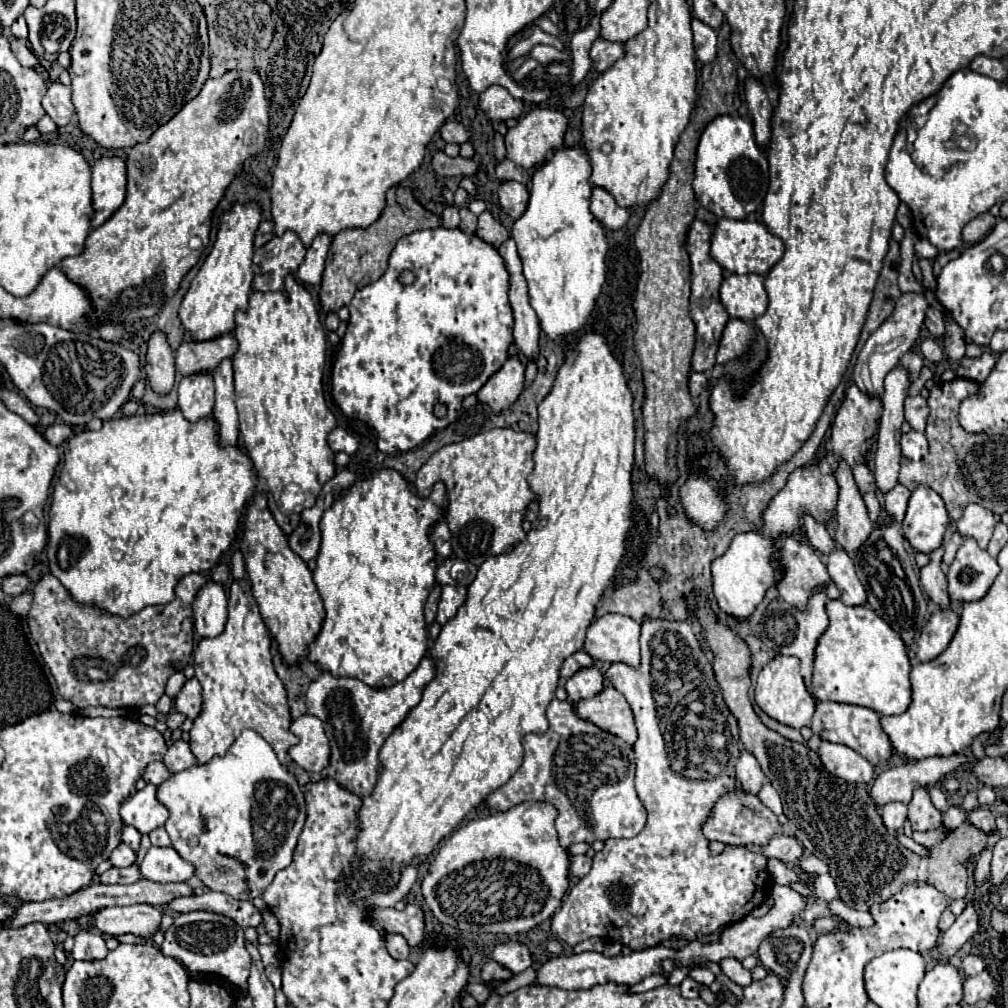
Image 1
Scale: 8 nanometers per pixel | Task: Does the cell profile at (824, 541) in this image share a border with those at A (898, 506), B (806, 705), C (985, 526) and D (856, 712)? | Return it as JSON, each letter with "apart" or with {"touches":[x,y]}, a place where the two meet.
{"A":"apart","B":"apart","C":"apart","D":"apart"}

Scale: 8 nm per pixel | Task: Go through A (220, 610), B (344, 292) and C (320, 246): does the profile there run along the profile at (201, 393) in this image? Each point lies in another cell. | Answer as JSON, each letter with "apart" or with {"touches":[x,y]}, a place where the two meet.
{"A":"apart","B":"apart","C":"apart"}

